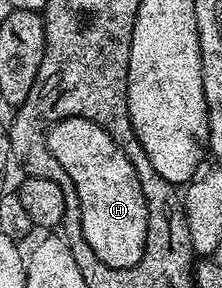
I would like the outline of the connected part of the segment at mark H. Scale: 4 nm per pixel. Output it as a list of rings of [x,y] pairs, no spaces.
[[[70,115],[51,123],[46,147],[68,173],[80,200],[81,230],[96,258],[113,270],[135,267],[147,244],[148,210],[135,166],[111,135],[98,122]]]

